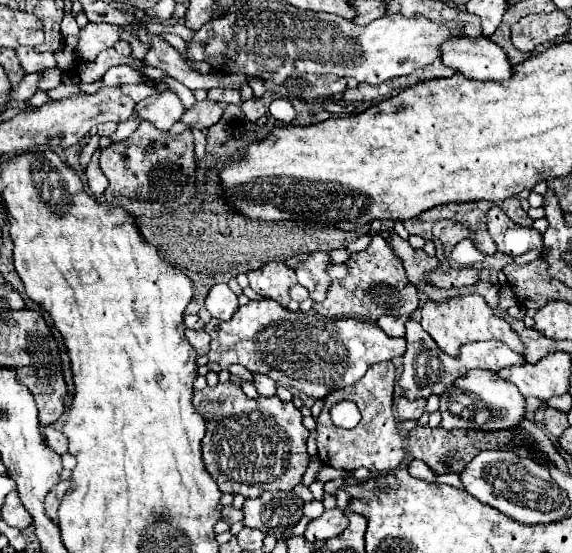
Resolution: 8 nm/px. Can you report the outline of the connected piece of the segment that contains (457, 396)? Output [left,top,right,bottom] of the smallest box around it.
[440,369,526,429]

